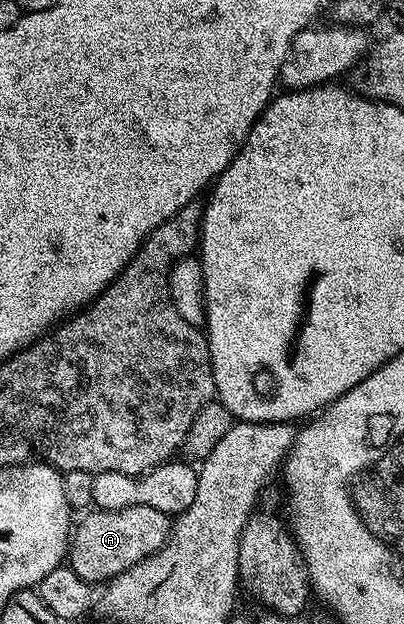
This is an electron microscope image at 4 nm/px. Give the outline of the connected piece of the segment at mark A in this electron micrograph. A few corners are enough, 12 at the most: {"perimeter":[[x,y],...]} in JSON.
{"perimeter":[[147,504],[77,521],[68,566],[98,586],[163,548],[172,520]]}

